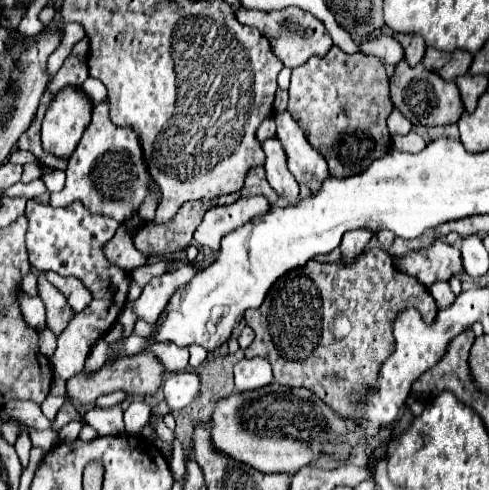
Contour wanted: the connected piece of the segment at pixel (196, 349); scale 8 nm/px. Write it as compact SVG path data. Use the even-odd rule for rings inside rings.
M192 345L192 347L190 347L190 367L192 367L192 369L198 369L198 367L206 361L206 355L208 355L208 351L206 351L204 347Z

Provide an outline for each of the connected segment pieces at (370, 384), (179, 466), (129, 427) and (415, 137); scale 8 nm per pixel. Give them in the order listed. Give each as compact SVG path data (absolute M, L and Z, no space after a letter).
M384 249L364 251L350 265L344 265L340 261L318 263L312 259L308 265L280 277L280 281L276 281L276 285L272 285L268 291L264 305L258 309L248 309L244 317L248 319L246 323L254 329L256 339L246 349L246 357L258 357L258 341L262 337L276 383L286 387L308 387L328 405L332 405L338 415L352 417L352 413L364 405L364 397L376 389L380 365L396 349L392 321L396 321L396 315L408 307L416 307L426 323L432 323L438 313L436 301L430 291L414 277L400 273Z
M174 434L172 465L170 465L170 469L172 469L172 473L182 473L186 469L184 455L182 455L182 445L176 434Z
M144 401L131 403L123 413L125 432L129 435L140 435L140 431L148 423L148 415L150 407Z
M410 131L408 135L394 135L392 137L392 147L398 149L398 151L418 153L424 145L426 145L426 141L418 133L414 133L414 131Z

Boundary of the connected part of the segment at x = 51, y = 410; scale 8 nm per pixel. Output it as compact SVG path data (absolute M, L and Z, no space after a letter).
M49 395L41 404L42 412L46 417L48 417L48 419L53 421L64 401L65 397Z

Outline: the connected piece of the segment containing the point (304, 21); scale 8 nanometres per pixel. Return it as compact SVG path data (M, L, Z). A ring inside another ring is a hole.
M286 7L286 9L280 9L280 11L240 9L236 13L236 17L244 25L250 25L250 27L260 29L260 33L266 35L272 41L274 53L290 69L302 65L312 55L324 55L324 53L328 53L328 49L332 47L332 39L330 39L330 33L326 31L324 23L320 19L316 19L312 13L308 13L304 9L298 9L298 7Z

